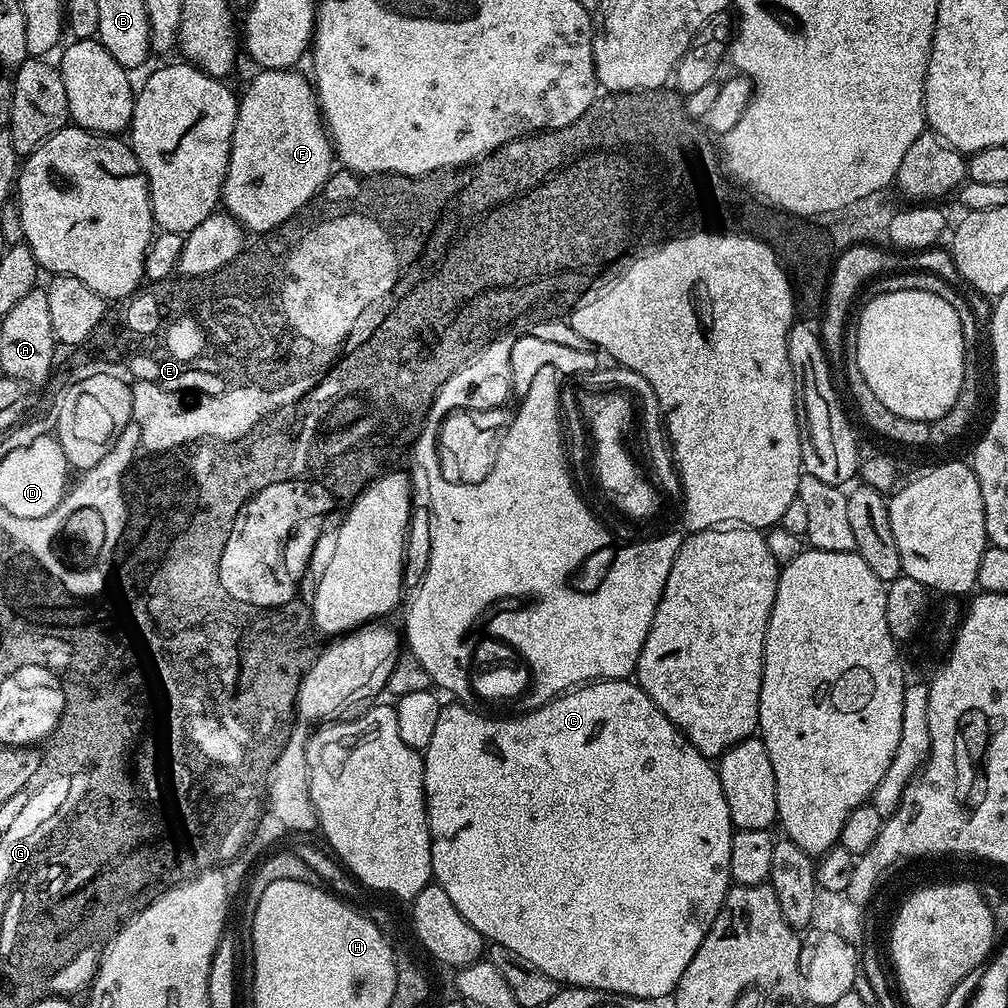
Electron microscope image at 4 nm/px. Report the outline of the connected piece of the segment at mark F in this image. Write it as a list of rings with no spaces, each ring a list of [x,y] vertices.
[[[266,68],[257,71],[257,76],[248,84],[244,96],[239,97],[236,106],[236,125],[234,126],[234,134],[232,135],[232,145],[230,146],[230,162],[226,170],[226,178],[224,179],[224,190],[222,193],[222,208],[228,215],[232,216],[239,222],[240,227],[252,234],[261,234],[273,232],[279,224],[284,220],[290,219],[300,208],[305,208],[310,201],[315,198],[317,192],[323,187],[329,176],[334,171],[334,149],[328,130],[324,126],[324,121],[320,114],[320,101],[316,98],[316,90],[313,81],[307,75],[304,76],[300,70],[289,70],[287,68]]]

